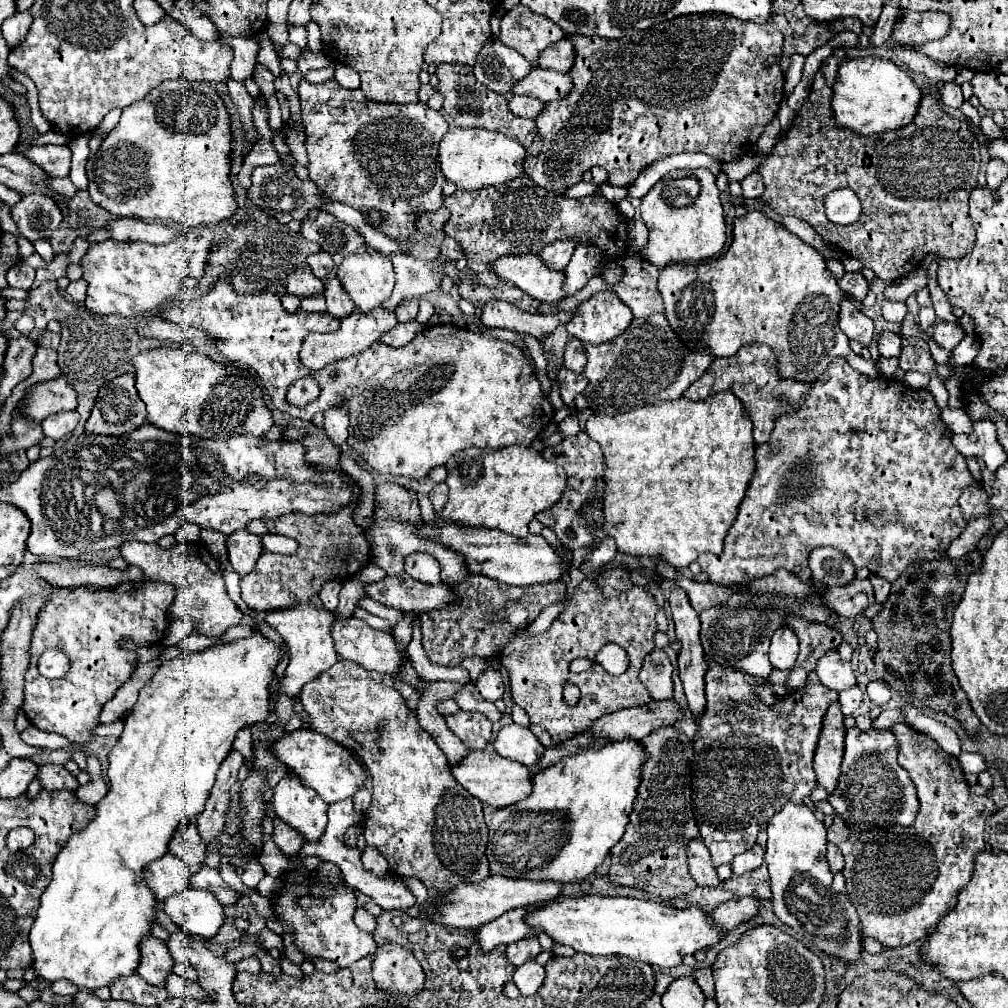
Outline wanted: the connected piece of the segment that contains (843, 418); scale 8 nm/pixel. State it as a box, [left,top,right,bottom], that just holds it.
[698,358,974,584]

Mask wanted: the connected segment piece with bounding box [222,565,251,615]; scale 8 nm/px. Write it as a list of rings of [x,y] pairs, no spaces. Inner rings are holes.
[[[223,565],[222,574],[226,582],[226,589],[228,590],[228,595],[230,598],[238,604],[238,607],[242,612],[251,615],[250,610],[247,608],[245,602],[241,599],[241,589],[240,589],[240,576],[233,570],[230,566]]]

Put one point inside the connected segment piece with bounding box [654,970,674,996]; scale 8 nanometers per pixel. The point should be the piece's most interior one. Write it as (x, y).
(663, 980)

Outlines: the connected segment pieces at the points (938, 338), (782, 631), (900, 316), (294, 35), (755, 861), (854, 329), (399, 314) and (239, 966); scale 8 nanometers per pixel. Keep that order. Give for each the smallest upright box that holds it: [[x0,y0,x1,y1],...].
[[934,322,964,350],[770,626,798,670],[882,302,908,323],[288,26,308,48],[732,846,764,874],[840,300,874,348],[396,300,418,322],[236,956,262,974]]

